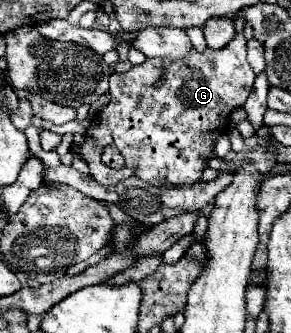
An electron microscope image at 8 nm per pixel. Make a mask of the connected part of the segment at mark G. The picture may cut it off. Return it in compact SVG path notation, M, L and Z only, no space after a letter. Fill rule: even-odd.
M243 31L237 33L231 43L223 49L205 49L203 53L189 49L189 53L173 63L167 65L167 77L163 83L157 85L159 73L161 73L161 59L147 59L143 65L131 67L125 73L113 73L111 75L111 101L107 107L103 107L101 113L91 121L91 127L85 133L83 143L73 143L71 151L77 153L91 169L91 175L101 185L117 185L119 181L135 175L143 179L149 185L191 185L195 183L203 169L207 167L207 161L213 157L215 141L219 135L225 133L231 111L239 109L249 93L255 79L253 69L249 67L245 59L245 35ZM105 145L115 145L121 155L125 157L125 167L121 171L109 169L101 163L101 151Z

